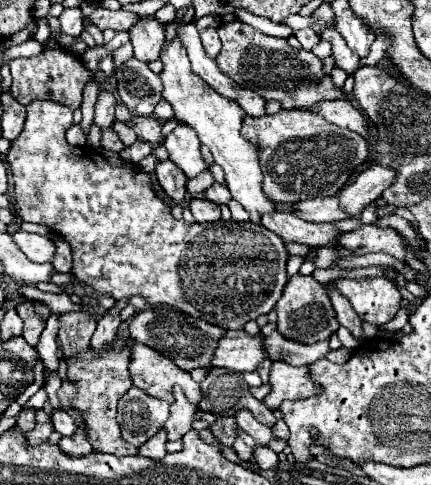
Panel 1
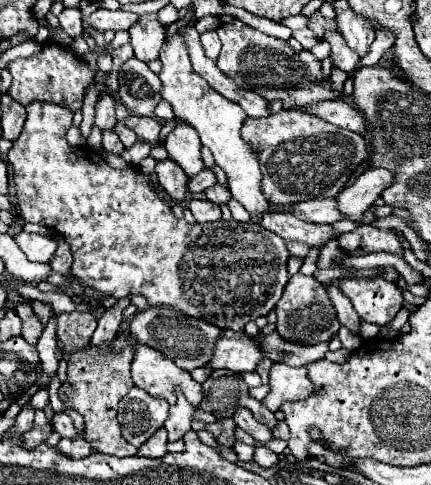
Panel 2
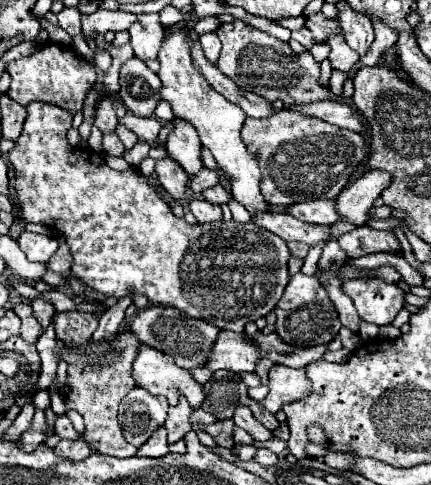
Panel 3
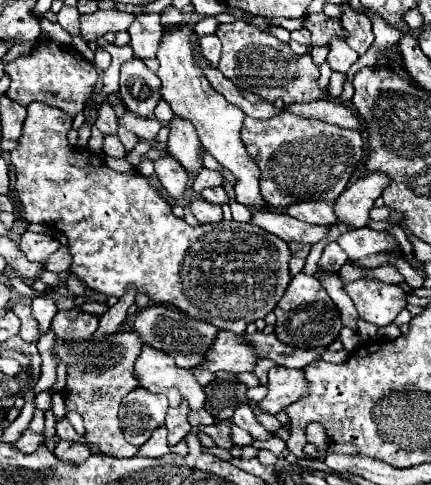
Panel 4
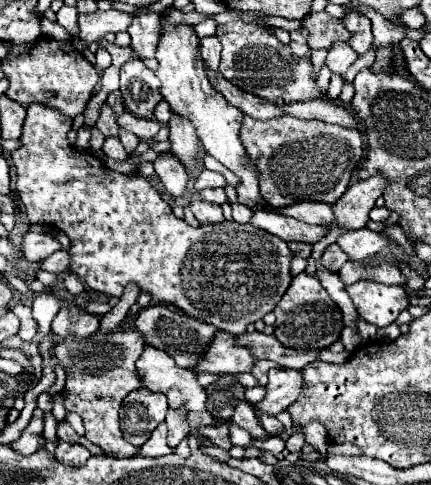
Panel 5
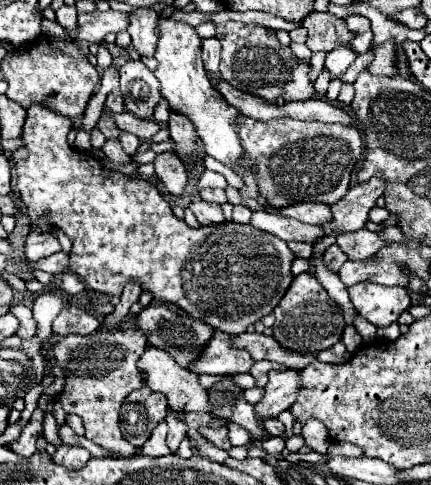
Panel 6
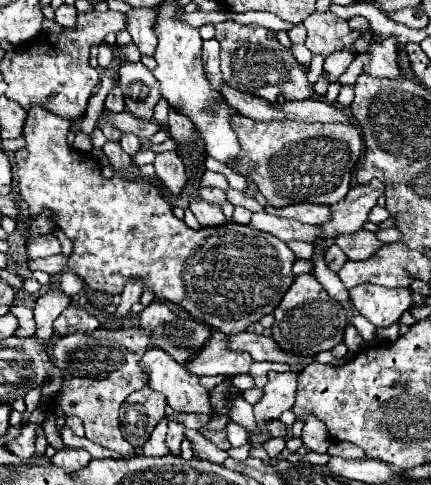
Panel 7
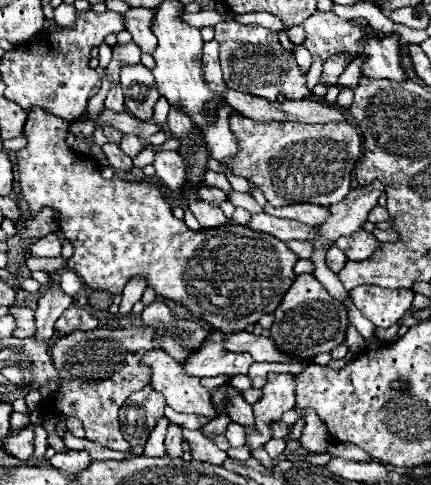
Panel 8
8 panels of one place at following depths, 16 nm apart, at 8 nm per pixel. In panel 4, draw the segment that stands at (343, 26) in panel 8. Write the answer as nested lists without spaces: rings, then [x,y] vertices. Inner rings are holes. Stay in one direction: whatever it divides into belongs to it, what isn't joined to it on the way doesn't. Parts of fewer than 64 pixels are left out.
[[[312,14],[312,16],[306,16],[304,26],[312,32],[312,44],[314,46],[328,44],[332,36],[344,38],[344,30],[340,28],[338,18],[328,18],[324,14]]]

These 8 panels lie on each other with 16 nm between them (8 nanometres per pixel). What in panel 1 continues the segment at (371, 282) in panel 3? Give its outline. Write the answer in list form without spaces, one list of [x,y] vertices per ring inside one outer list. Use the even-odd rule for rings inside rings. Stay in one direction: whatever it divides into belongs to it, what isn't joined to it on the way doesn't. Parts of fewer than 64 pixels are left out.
[[[334,278],[334,288],[350,300],[362,322],[382,326],[394,318],[400,308],[400,292],[386,278]]]

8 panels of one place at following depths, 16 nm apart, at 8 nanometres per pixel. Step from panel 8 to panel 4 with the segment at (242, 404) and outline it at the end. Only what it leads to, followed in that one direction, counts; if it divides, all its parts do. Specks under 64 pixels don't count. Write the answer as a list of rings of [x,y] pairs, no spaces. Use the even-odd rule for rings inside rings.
[[[238,406],[236,408],[236,412],[234,412],[234,416],[232,416],[232,422],[236,424],[236,426],[240,426],[240,428],[244,428],[254,440],[268,440],[272,434],[254,418],[254,414],[252,414],[252,410],[248,408],[248,406]]]

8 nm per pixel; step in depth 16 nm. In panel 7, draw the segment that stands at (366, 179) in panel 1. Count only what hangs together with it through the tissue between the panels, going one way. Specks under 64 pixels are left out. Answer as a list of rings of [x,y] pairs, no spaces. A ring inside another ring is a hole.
[[[372,180],[368,184],[358,184],[348,190],[342,202],[330,206],[332,218],[322,224],[322,238],[340,236],[356,232],[368,222],[368,212],[376,206],[376,200],[384,194],[384,182]]]

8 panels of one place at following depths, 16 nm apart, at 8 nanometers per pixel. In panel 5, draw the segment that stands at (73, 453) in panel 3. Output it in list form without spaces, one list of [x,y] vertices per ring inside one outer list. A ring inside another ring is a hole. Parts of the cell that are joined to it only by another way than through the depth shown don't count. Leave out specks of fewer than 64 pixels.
[[[60,442],[56,446],[56,460],[70,464],[70,466],[80,466],[90,458],[90,450],[84,448],[82,444],[70,444],[70,442]]]

